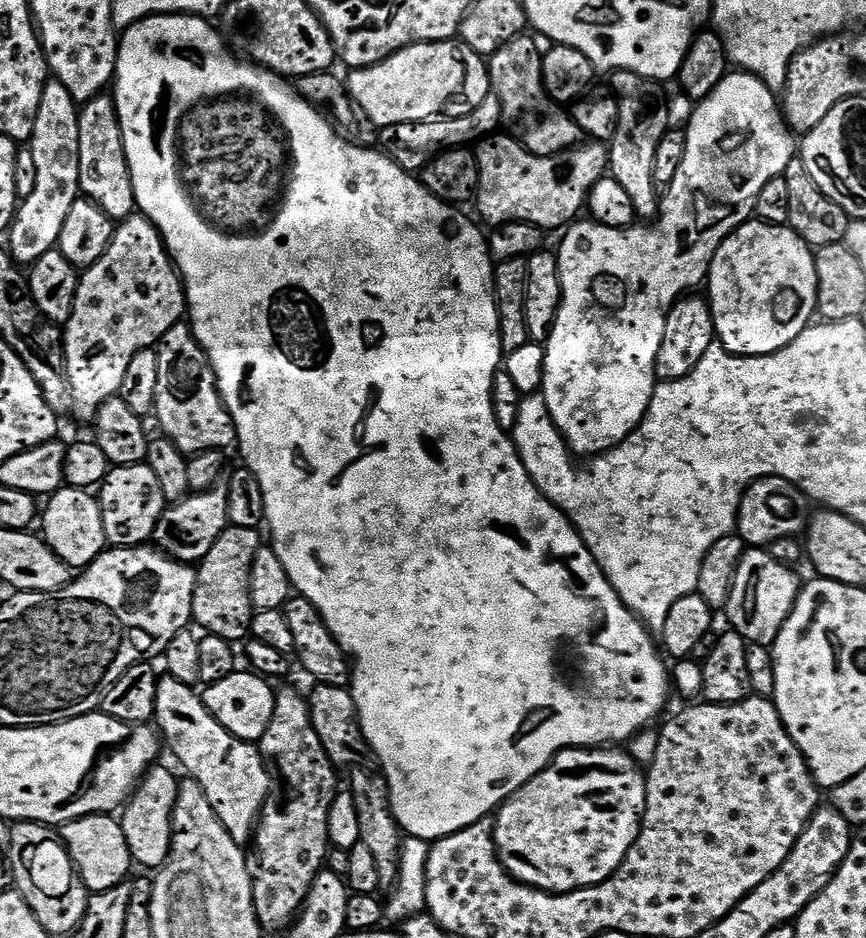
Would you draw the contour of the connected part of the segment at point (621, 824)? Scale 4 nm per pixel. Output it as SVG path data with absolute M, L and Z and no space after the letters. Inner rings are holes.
M601 746L599 748L568 748L560 752L552 763L545 766L538 775L530 778L526 786L522 786L506 803L500 805L494 816L494 839L496 850L500 854L500 860L505 870L519 880L522 884L528 884L531 888L538 888L542 892L575 892L577 888L593 888L596 884L606 882L618 870L618 866L626 858L630 846L640 833L642 818L646 810L646 776L641 765L636 764L634 758L627 750L621 750L616 746Z

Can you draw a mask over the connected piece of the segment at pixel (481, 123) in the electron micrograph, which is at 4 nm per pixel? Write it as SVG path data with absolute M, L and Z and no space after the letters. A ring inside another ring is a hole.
M488 94L488 97L477 108L470 109L465 116L448 115L381 128L378 132L379 143L383 151L387 152L388 157L398 162L398 166L402 166L407 172L416 174L434 158L438 158L451 148L472 146L493 135L502 124L502 102L496 95Z

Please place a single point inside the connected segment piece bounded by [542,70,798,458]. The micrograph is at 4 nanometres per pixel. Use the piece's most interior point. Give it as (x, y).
(618, 284)

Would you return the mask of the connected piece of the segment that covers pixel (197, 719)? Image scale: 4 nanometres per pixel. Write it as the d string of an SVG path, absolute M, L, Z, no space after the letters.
M167 674L161 675L154 724L163 743L172 747L173 754L188 771L185 773L197 780L206 798L210 798L210 806L214 806L214 814L218 814L230 838L244 846L255 833L260 812L268 801L274 780L259 747L231 736L210 714L210 710L206 710L201 693L196 691L191 684L178 682Z

